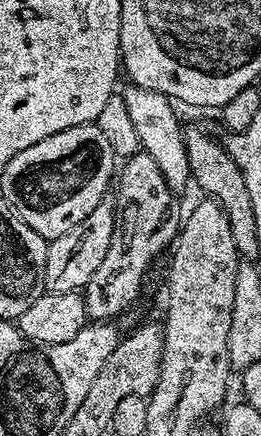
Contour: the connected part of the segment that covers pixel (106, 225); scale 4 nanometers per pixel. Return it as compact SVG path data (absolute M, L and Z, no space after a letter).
M105 199L78 223L78 227L70 227L66 235L58 235L48 241L46 251L46 271L44 287L49 293L74 293L82 291L94 279L94 271L102 267L102 259L106 259L106 251L110 251L110 241L114 239L114 231L118 220L116 202Z

